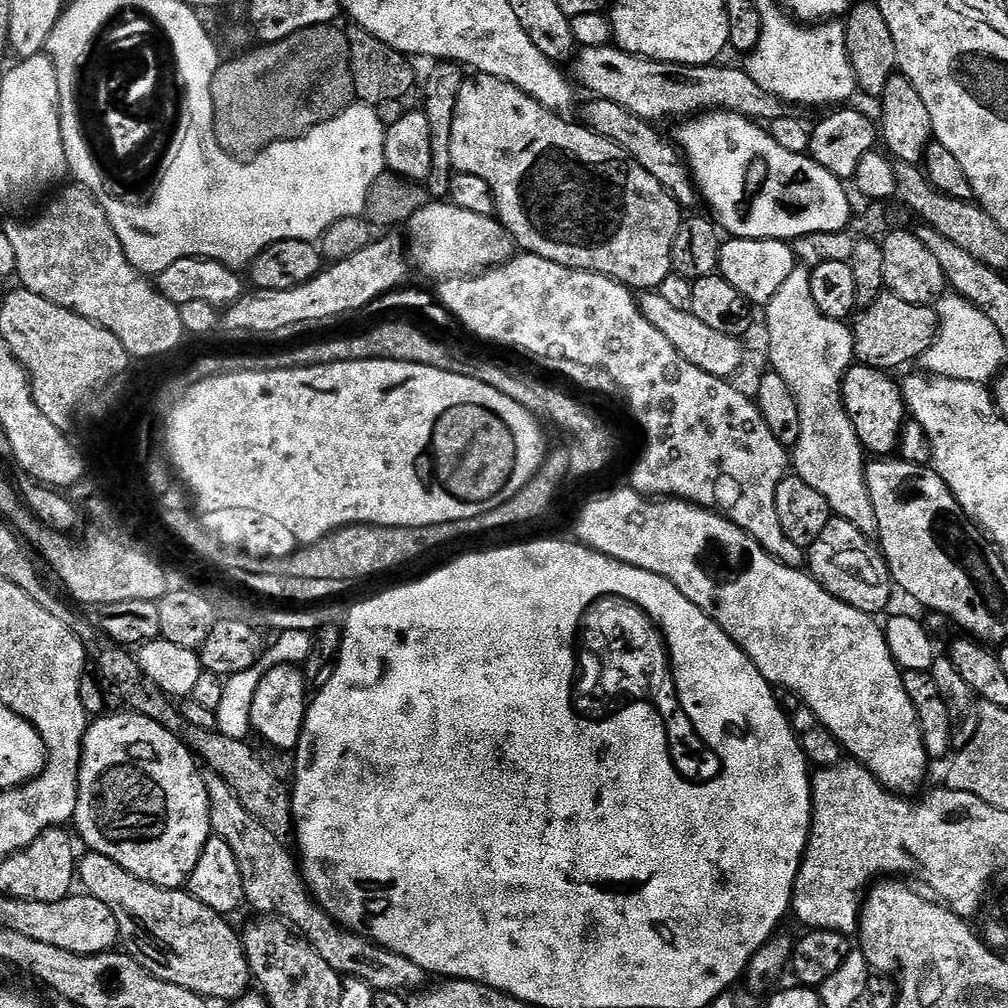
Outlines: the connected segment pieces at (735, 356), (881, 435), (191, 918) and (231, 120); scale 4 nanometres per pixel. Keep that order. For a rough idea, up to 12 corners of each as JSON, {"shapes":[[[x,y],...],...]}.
{"shapes":[[[659,290],[640,313],[698,370],[721,378],[744,364],[741,337],[669,306]],[[853,363],[844,405],[865,453],[897,451],[906,419],[901,385]],[[91,850],[83,891],[123,951],[209,1002],[249,991],[238,932]],[[310,26],[225,59],[216,141],[237,158],[354,100],[350,42]]]}

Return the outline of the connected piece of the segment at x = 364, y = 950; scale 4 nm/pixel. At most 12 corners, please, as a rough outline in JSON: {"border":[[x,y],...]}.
{"border":[[203,773],[212,835],[247,907],[284,921],[341,978],[419,992],[430,973],[341,928],[285,841]]}

